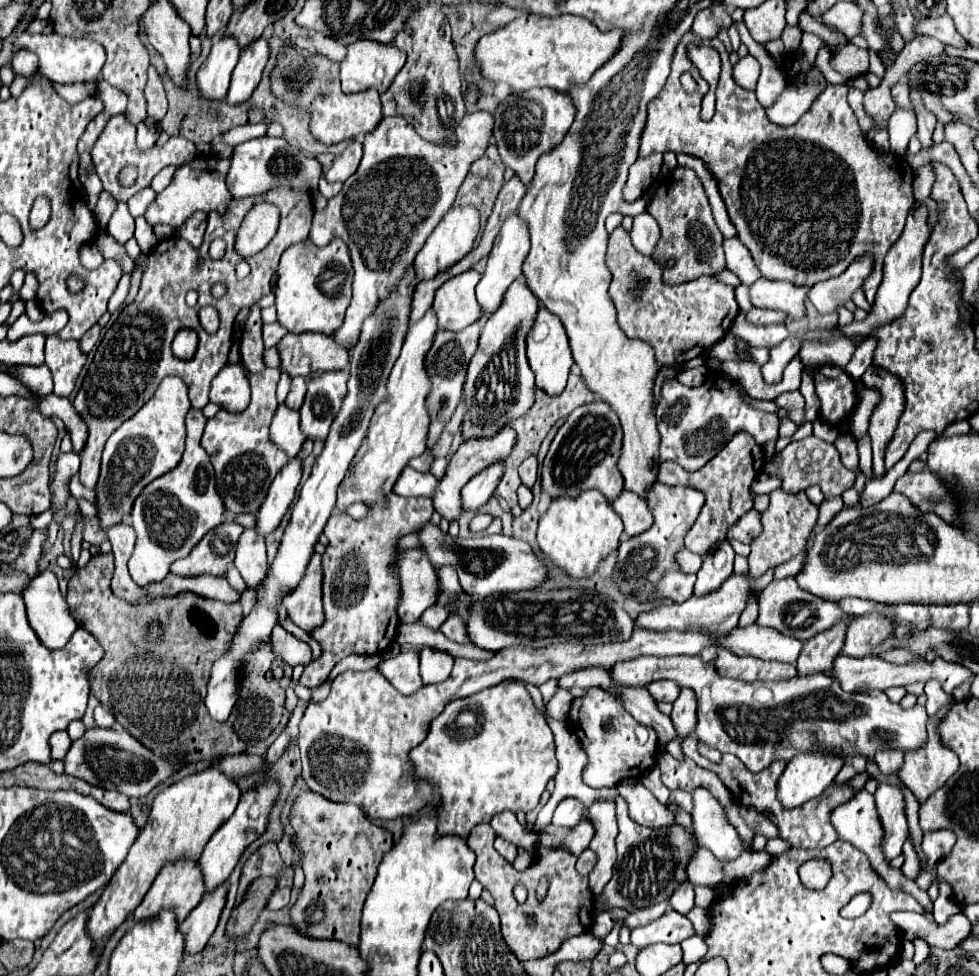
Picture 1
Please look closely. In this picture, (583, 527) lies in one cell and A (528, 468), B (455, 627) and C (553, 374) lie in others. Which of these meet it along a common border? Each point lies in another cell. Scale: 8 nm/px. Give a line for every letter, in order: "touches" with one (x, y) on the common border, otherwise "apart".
A: apart
B: apart
C: apart

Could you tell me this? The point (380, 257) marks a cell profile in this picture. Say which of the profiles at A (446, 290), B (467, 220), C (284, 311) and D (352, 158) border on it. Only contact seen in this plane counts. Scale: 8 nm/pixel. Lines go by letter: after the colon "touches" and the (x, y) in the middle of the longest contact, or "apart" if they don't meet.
A: apart
B: touches (430, 235)
C: touches (352, 272)
D: touches (360, 159)

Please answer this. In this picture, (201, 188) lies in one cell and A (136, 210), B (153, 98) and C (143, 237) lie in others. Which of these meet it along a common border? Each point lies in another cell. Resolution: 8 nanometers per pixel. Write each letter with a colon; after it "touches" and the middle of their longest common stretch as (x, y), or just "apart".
A: touches (150, 203)
B: apart
C: touches (147, 221)

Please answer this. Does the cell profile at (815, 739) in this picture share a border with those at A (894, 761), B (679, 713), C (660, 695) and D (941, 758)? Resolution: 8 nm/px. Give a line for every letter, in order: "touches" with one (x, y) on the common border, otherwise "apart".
A: touches (888, 749)
B: touches (696, 705)
C: touches (665, 679)
D: touches (924, 741)

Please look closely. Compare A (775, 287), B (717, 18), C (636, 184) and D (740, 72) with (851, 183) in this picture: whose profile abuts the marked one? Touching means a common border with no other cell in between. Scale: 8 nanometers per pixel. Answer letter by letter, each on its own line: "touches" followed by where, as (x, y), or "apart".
A: touches (786, 280)
B: touches (701, 37)
C: touches (650, 155)
D: touches (737, 83)

